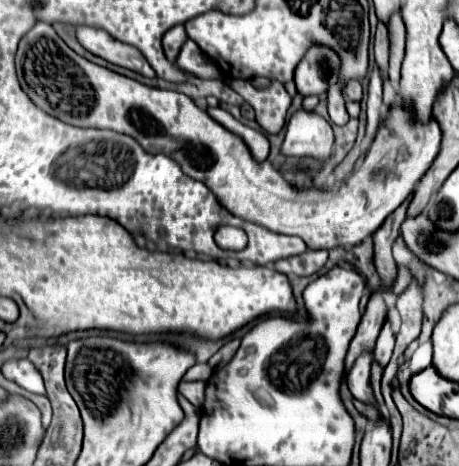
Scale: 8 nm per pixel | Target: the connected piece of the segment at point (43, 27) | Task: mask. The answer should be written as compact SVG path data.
M38 22L20 40L18 52L16 52L16 70L18 70L20 86L28 94L28 98L52 118L58 118L78 128L108 128L108 130L132 136L146 152L152 152L152 154L162 152L170 156L172 160L176 160L186 176L204 182L216 194L218 202L234 216L262 224L268 230L278 232L278 234L300 236L312 250L316 248L330 250L330 248L338 248L346 244L356 246L364 238L368 238L372 232L376 232L386 220L386 216L392 214L408 198L408 194L414 190L418 180L430 168L440 148L440 136L442 136L440 126L434 120L428 124L418 124L402 108L402 104L396 104L386 114L362 164L346 178L346 182L340 186L338 192L296 190L282 178L278 170L272 168L268 160L258 164L252 158L244 140L232 134L230 130L226 130L222 124L218 124L206 110L198 108L192 98L188 98L186 94L174 92L174 90L160 90L160 88L144 86L132 78L126 78L108 68L88 62L86 58L78 56L72 48L64 44L64 40L56 34L56 30L50 24Z

